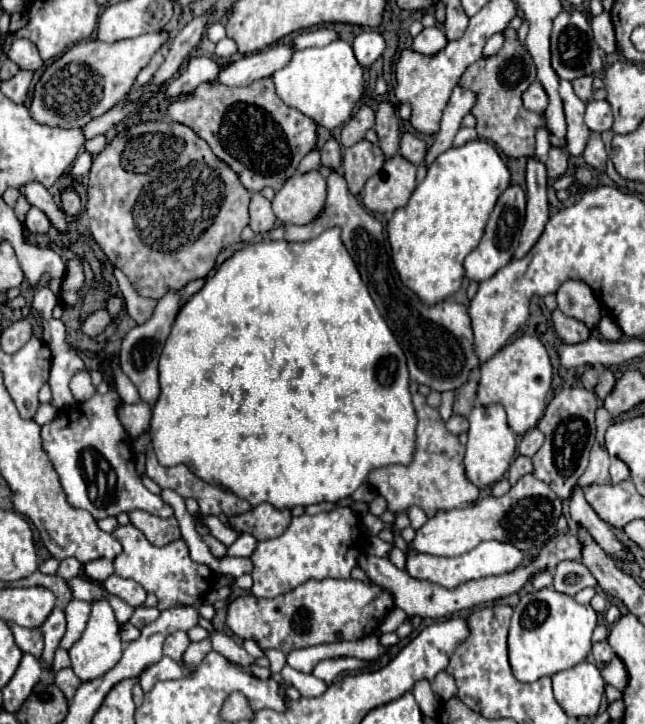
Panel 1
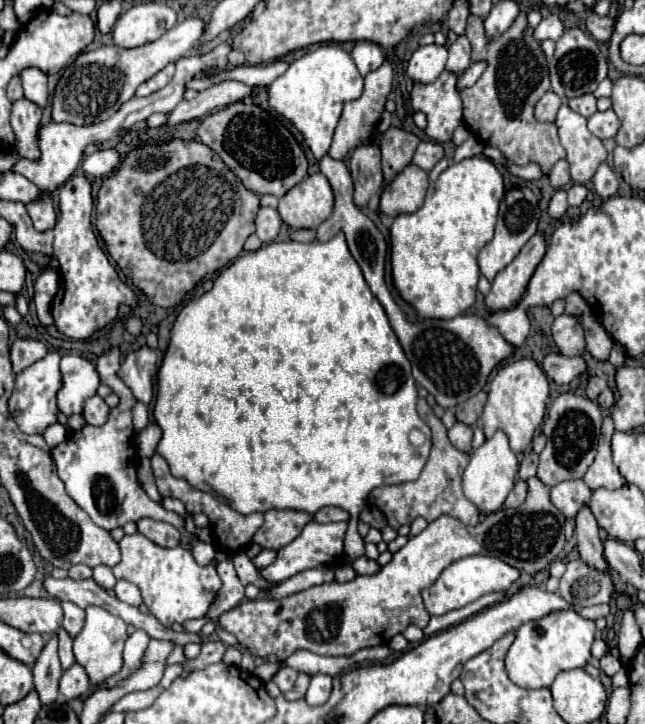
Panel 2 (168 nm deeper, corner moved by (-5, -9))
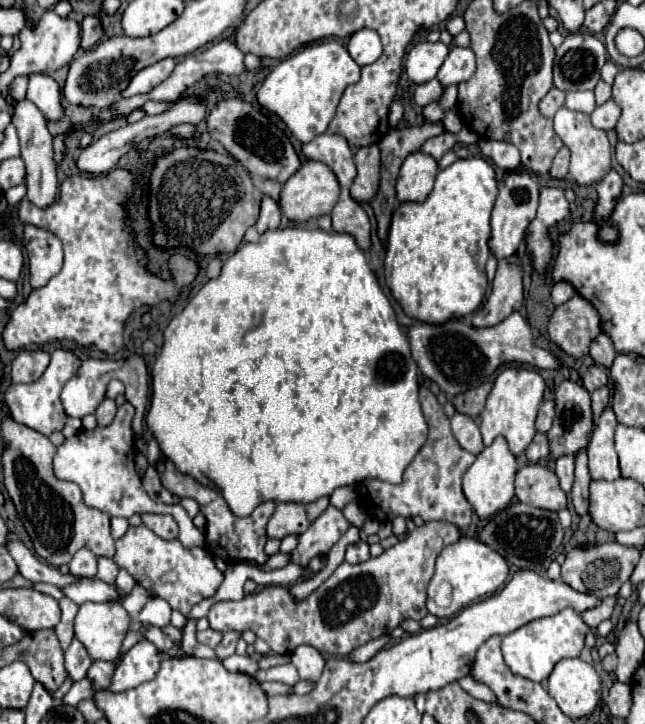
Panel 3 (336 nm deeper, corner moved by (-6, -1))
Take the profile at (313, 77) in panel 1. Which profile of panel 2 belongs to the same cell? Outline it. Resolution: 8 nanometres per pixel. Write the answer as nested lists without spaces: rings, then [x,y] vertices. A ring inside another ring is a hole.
[[[322,45],[290,63],[288,71],[268,87],[268,103],[302,133],[312,155],[320,159],[330,149],[342,105],[362,95],[362,83],[362,75],[358,73],[352,57],[342,47]]]

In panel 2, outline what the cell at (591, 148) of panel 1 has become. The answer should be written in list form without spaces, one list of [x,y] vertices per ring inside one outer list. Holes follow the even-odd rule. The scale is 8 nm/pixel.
[[[602,163],[598,167],[592,183],[594,183],[594,193],[600,195],[602,199],[610,199],[618,191],[618,177],[616,177],[616,173],[606,163]]]

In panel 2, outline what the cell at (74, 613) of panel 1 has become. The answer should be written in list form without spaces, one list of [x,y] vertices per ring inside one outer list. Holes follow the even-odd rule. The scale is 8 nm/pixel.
[[[62,601],[60,605],[62,605],[62,609],[64,609],[62,627],[64,627],[72,637],[76,637],[78,631],[82,629],[82,623],[84,623],[84,609],[80,609],[78,605],[74,605],[74,603],[70,603],[70,601]]]

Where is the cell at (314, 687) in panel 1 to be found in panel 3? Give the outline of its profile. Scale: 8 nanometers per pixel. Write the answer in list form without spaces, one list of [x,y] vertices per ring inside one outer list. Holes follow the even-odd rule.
[[[287,663],[287,665],[277,665],[277,667],[271,667],[271,669],[259,669],[255,673],[255,679],[259,679],[259,683],[263,681],[281,681],[281,683],[287,683],[287,685],[295,685],[299,681],[299,673],[295,671],[293,663]]]

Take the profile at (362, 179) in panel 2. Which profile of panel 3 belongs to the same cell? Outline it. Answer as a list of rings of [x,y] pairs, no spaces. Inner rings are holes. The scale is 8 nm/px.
[[[377,145],[361,147],[355,153],[355,165],[357,165],[357,177],[351,185],[351,197],[359,203],[371,201],[379,187],[379,169],[381,169],[379,147]]]

